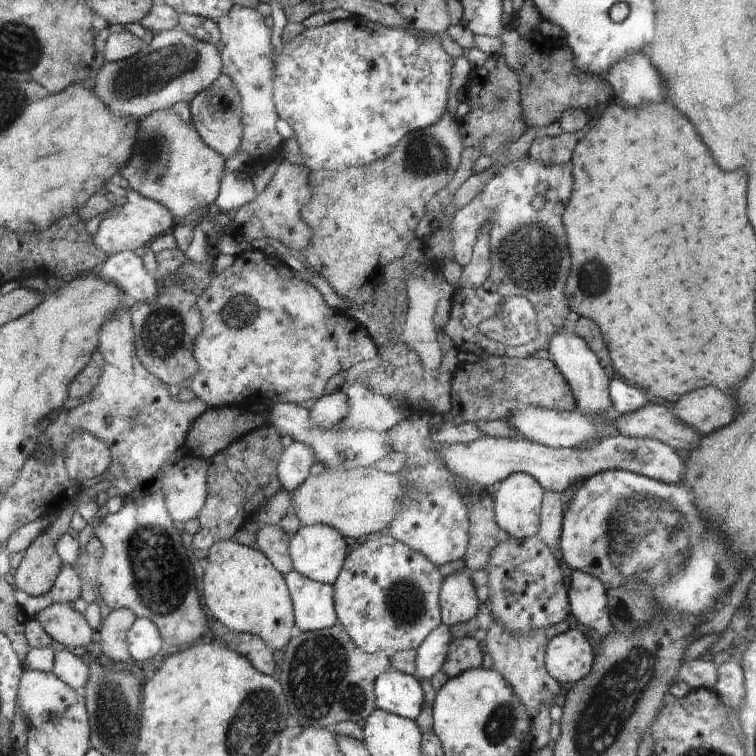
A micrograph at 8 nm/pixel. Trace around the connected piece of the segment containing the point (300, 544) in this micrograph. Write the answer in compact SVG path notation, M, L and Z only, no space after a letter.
M318 523L303 525L289 538L289 555L295 571L315 581L333 585L340 576L340 568L345 564L346 544L341 532L334 527Z

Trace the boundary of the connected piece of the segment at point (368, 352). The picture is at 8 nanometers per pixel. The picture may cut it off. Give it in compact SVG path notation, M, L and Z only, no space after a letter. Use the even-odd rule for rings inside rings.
M260 250L241 252L235 261L214 275L211 284L197 300L203 329L195 339L193 354L201 368L192 378L192 392L208 407L255 408L266 403L308 402L310 398L323 396L326 382L332 374L348 370L362 360L370 360L376 354L364 327L353 318L332 310L312 283L296 278L296 272L278 256L266 255Z

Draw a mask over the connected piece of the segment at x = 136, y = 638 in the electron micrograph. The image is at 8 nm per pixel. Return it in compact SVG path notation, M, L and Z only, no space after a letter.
M137 617L135 624L128 632L129 653L132 659L146 662L150 658L160 658L163 638L158 627L144 617Z

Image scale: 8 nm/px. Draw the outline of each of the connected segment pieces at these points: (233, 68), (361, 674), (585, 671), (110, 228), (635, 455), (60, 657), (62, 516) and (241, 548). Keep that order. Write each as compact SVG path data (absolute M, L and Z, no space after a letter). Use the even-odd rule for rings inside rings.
M234 5L216 21L221 34L217 49L224 60L223 73L229 76L239 90L243 112L243 135L238 151L246 152L249 158L270 158L274 150L282 146L282 138L276 132L277 110L274 110L274 74L270 70L272 58L272 32L264 24L262 14L256 9Z
M338 623L328 630L296 633L294 642L286 646L278 680L286 686L286 698L290 698L289 716L296 718L303 727L334 733L339 722L366 720L377 708L375 682L388 668L388 658L378 656L378 652L363 651Z
M574 626L553 636L545 650L546 670L565 688L588 676L595 660L592 646Z
M108 184L110 198L119 199L122 204L118 205L119 213L116 216L108 216L100 222L95 232L95 245L100 247L106 254L123 253L124 251L134 251L142 246L146 246L150 240L156 240L156 236L166 235L166 232L174 224L174 214L168 207L155 200L143 197L139 192L130 188L122 188Z
M610 434L591 447L555 449L520 438L480 437L471 443L439 443L437 453L444 466L458 478L480 487L497 485L514 473L526 473L537 479L547 491L563 493L570 485L605 470L622 469L657 481L678 484L684 477L685 463L677 450L666 443L649 439Z
M59 650L55 651L53 673L75 691L81 692L89 677L89 666L78 655Z
M75 499L63 511L60 511L58 518L53 520L53 523L44 529L26 551L21 565L14 571L15 585L19 592L40 597L45 595L53 587L54 580L56 580L64 564L61 561L60 554L58 554L57 543L65 536L68 526L71 525L70 518L76 512L77 502Z
M231 539L217 542L208 550L207 566L203 575L204 588L202 588L203 601L210 610L212 618L222 621L224 626L230 627L236 632L252 633L263 638L268 646L274 646L274 650L284 648L292 638L294 628L294 615L292 614L291 594L288 594L286 582L282 574L274 566L274 563L256 548L248 548L247 545L232 541Z

